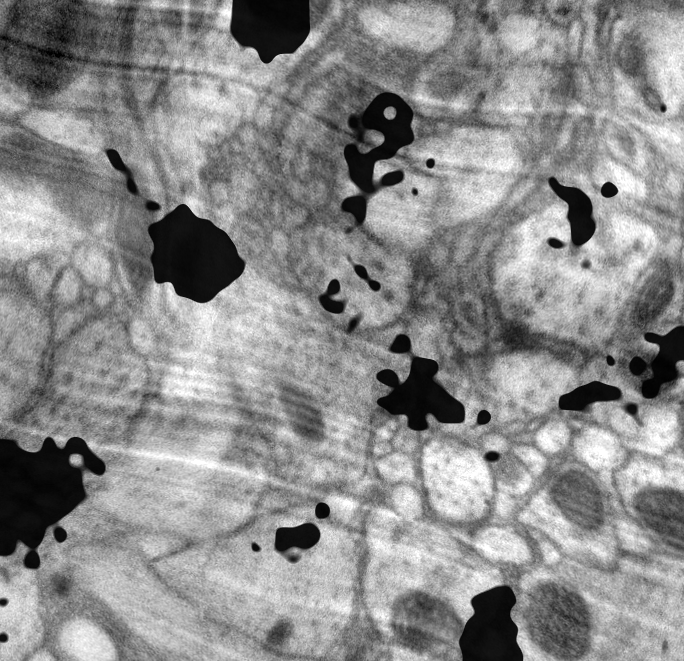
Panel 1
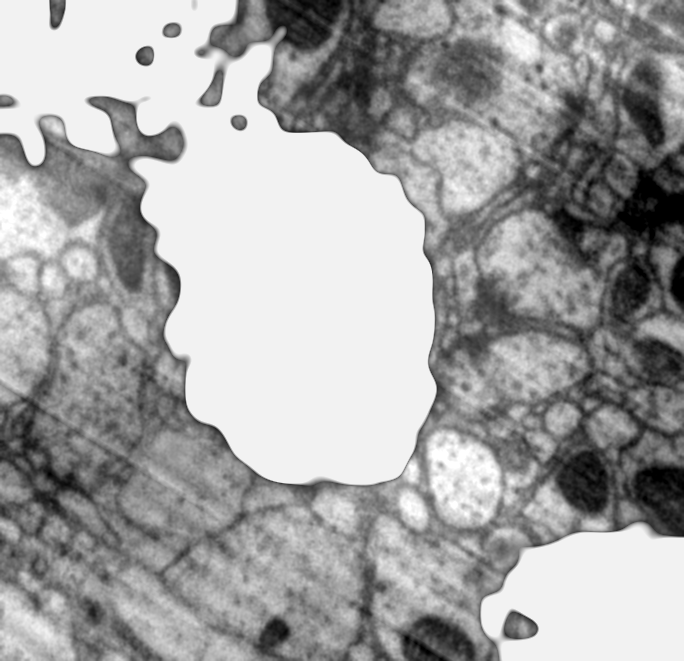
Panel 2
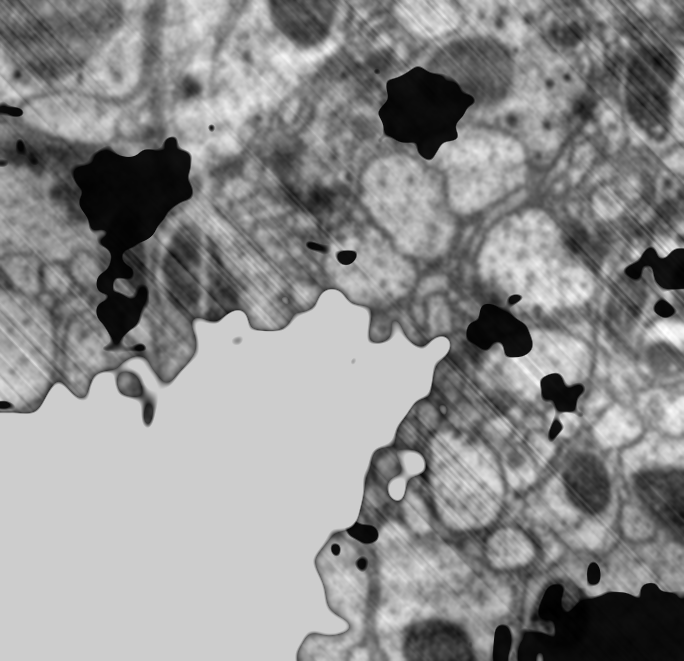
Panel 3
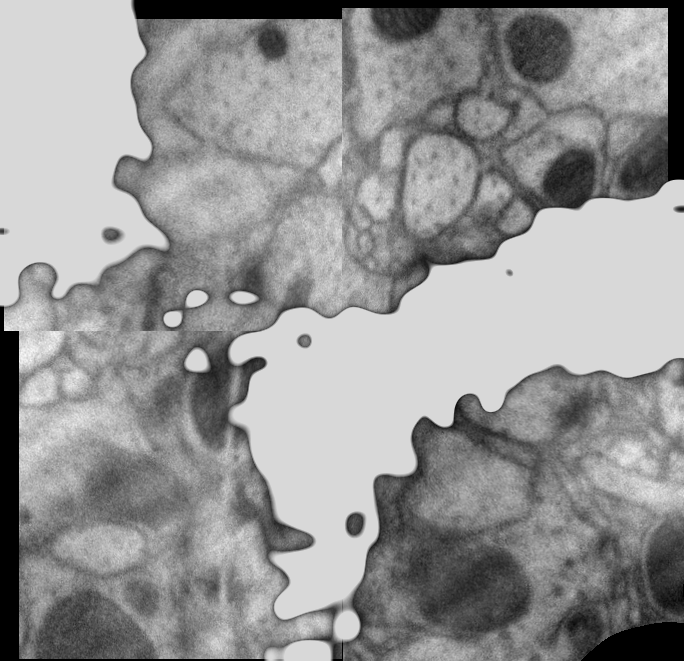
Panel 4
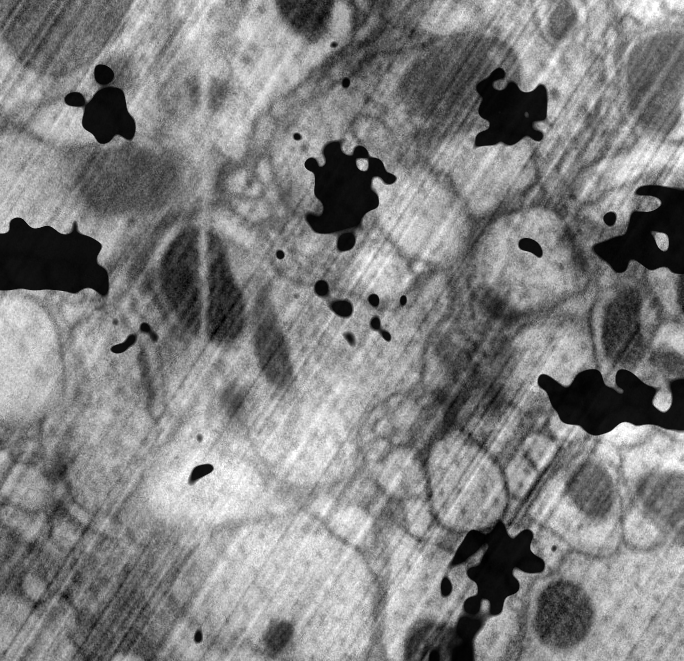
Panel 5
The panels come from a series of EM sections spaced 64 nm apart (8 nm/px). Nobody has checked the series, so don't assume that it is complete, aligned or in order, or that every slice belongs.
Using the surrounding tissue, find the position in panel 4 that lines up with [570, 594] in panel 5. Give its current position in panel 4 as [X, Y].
[549, 68]

